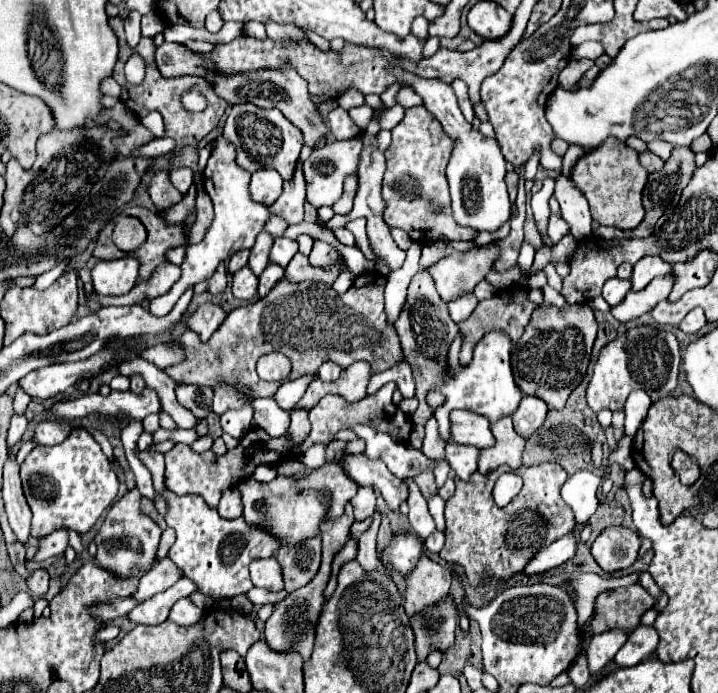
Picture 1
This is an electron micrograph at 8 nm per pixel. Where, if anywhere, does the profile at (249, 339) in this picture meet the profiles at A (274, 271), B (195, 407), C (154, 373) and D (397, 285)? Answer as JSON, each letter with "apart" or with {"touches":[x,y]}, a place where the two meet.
{"A":{"touches":[270,289]},"B":{"touches":[194,384]},"C":{"touches":[169,376]},"D":{"touches":[384,303]}}

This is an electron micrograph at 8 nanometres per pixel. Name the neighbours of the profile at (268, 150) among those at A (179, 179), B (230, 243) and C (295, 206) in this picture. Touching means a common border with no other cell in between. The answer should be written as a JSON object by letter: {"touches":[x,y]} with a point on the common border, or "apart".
{"A":"apart","B":{"touches":[235,154]},"C":{"touches":[293,172]}}

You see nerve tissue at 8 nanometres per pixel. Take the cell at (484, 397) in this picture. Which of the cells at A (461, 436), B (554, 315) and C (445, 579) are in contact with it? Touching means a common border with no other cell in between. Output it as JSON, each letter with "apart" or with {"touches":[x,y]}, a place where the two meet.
{"A":{"touches":[467,410]},"B":{"touches":[512,371]},"C":"apart"}

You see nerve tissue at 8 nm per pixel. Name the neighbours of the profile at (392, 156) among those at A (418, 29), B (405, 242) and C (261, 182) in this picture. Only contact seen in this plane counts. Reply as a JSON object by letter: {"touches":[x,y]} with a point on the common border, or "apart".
{"A":"apart","B":{"touches":[405,231]},"C":"apart"}

